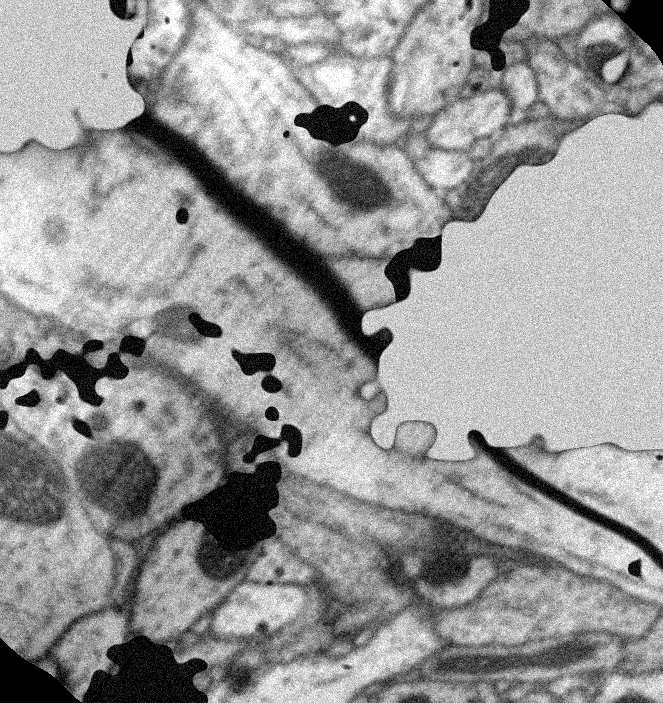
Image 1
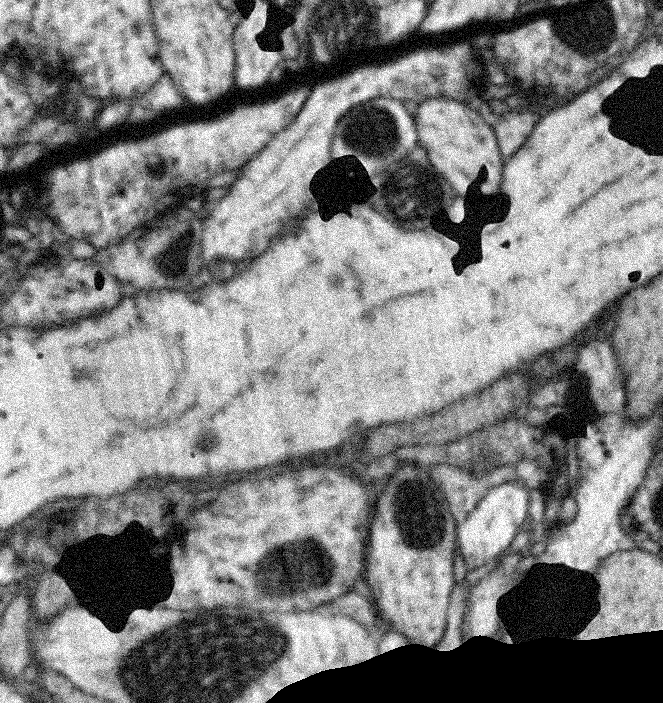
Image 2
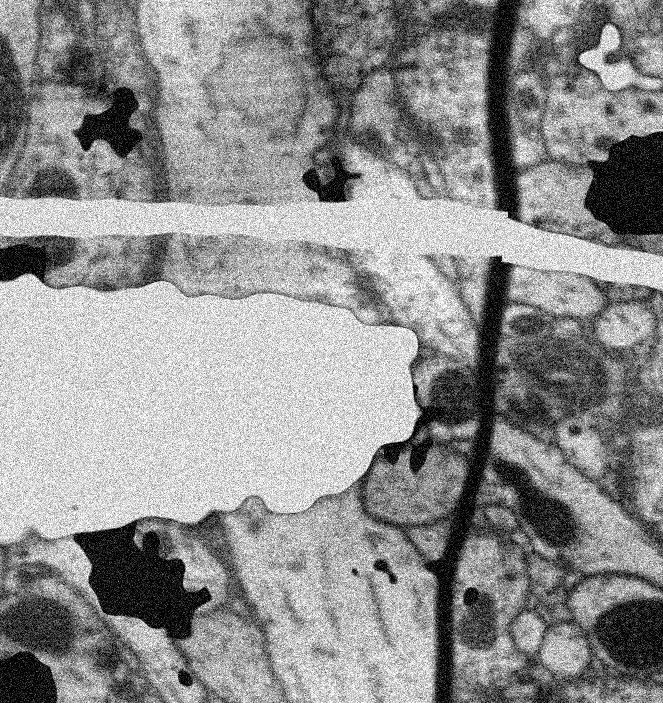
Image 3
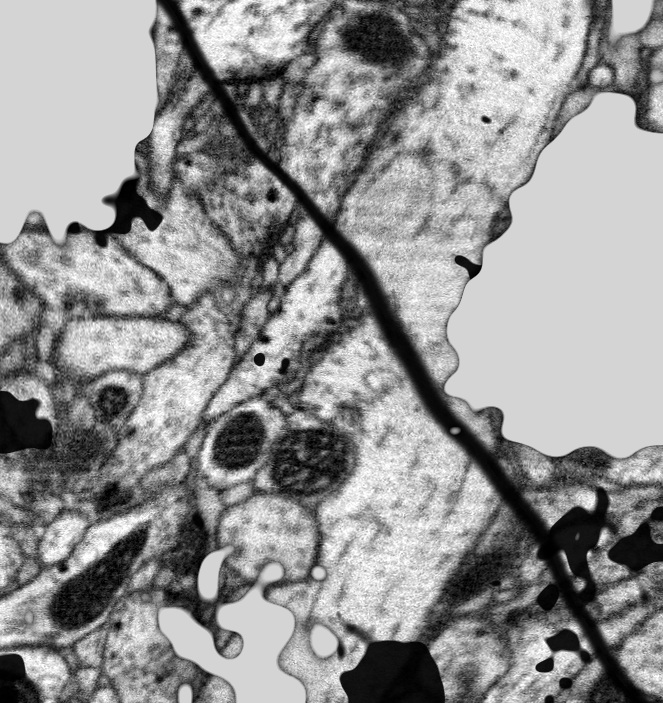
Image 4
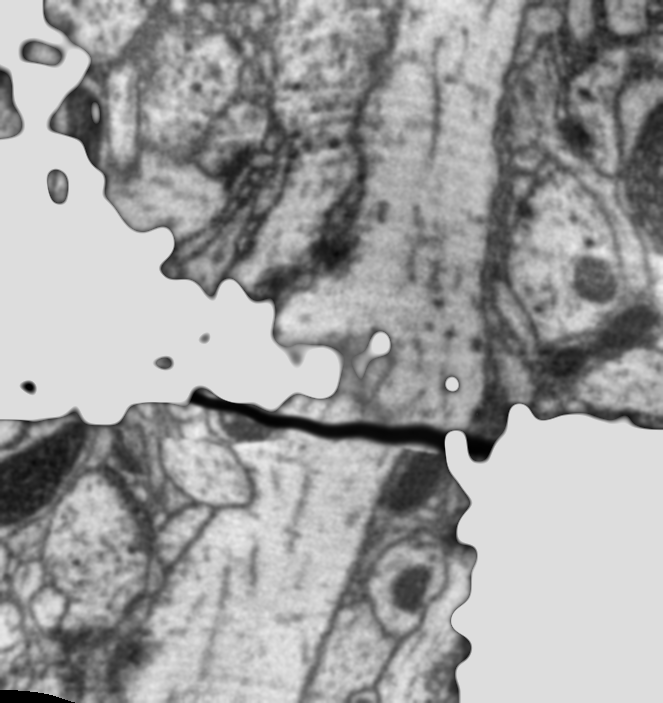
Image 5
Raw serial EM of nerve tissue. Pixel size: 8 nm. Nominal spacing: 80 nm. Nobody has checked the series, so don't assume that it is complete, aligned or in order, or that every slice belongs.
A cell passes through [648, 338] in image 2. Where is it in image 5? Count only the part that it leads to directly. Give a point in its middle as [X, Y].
[358, 647]

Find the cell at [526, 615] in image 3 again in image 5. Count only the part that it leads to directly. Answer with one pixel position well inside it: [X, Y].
[47, 606]

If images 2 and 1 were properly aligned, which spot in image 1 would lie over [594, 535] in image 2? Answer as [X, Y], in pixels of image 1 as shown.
[334, 689]

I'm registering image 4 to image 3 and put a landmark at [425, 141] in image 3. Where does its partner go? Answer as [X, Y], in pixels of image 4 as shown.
[267, 256]

